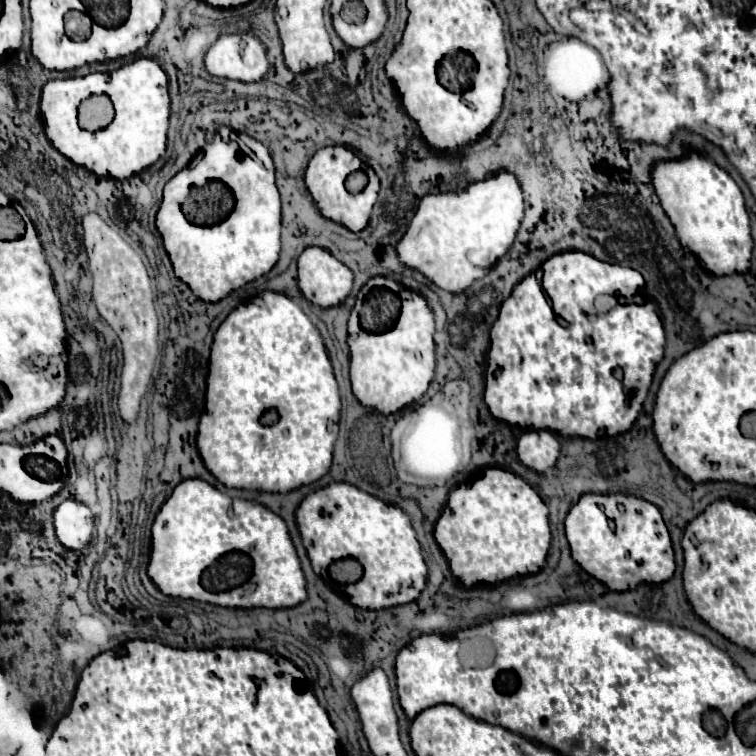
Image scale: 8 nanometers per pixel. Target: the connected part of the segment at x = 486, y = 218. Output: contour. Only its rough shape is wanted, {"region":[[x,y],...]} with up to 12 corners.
{"region":[[505,169],[421,199],[399,259],[445,291],[485,277],[525,211]]}

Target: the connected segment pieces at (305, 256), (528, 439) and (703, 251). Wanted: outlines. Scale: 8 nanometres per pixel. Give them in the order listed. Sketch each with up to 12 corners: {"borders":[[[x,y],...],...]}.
{"borders":[[[323,247],[299,257],[299,287],[319,307],[339,305],[353,273]],[[547,429],[519,437],[523,465],[537,473],[559,457],[559,437]],[[703,153],[655,161],[683,249],[741,273],[753,239],[739,185]]]}

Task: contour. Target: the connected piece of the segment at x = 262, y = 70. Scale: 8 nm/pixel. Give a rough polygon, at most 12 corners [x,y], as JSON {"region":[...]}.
{"region":[[251,33],[221,35],[205,55],[215,77],[265,77],[265,45]]}

